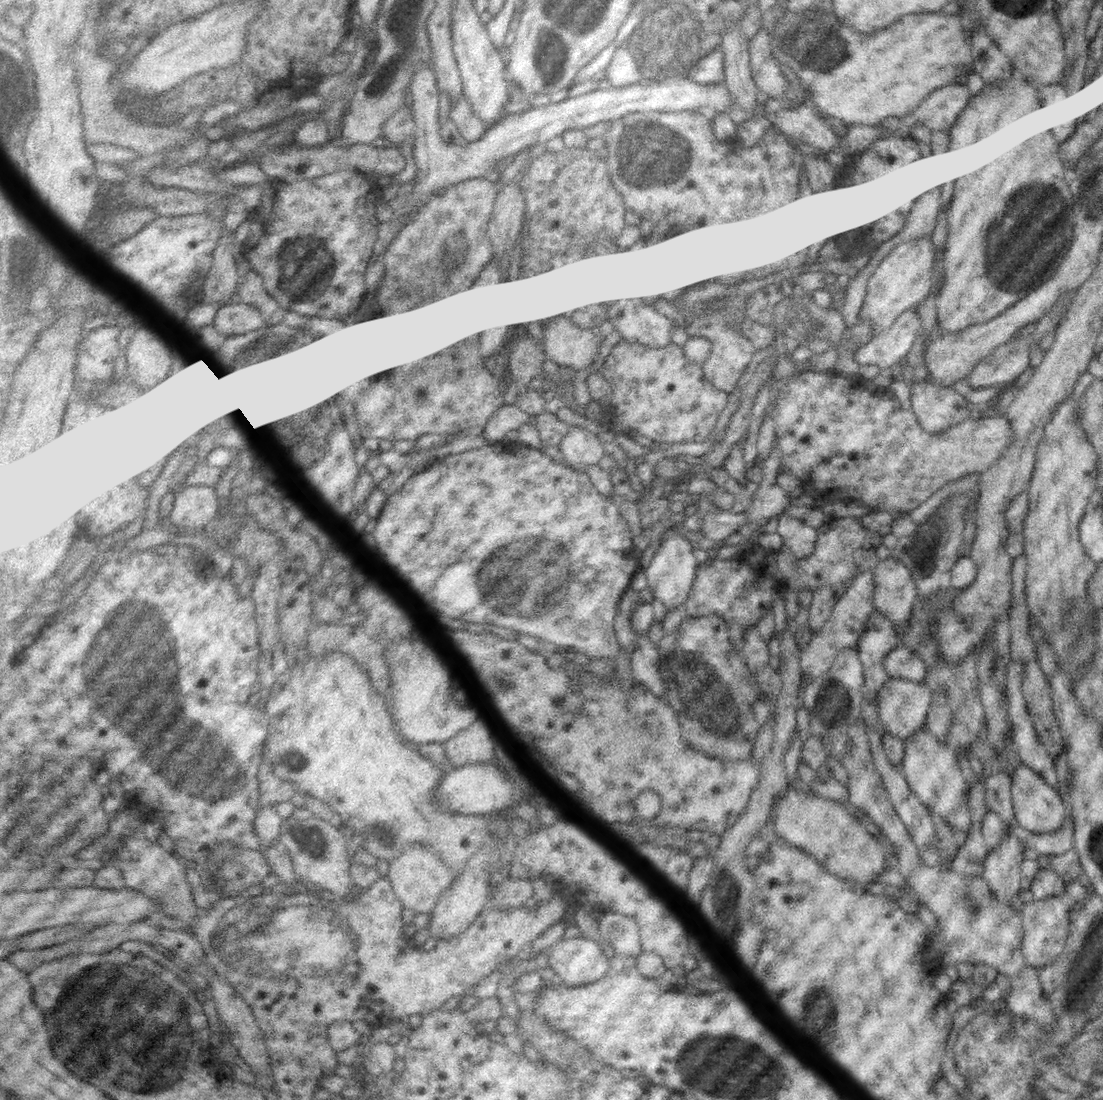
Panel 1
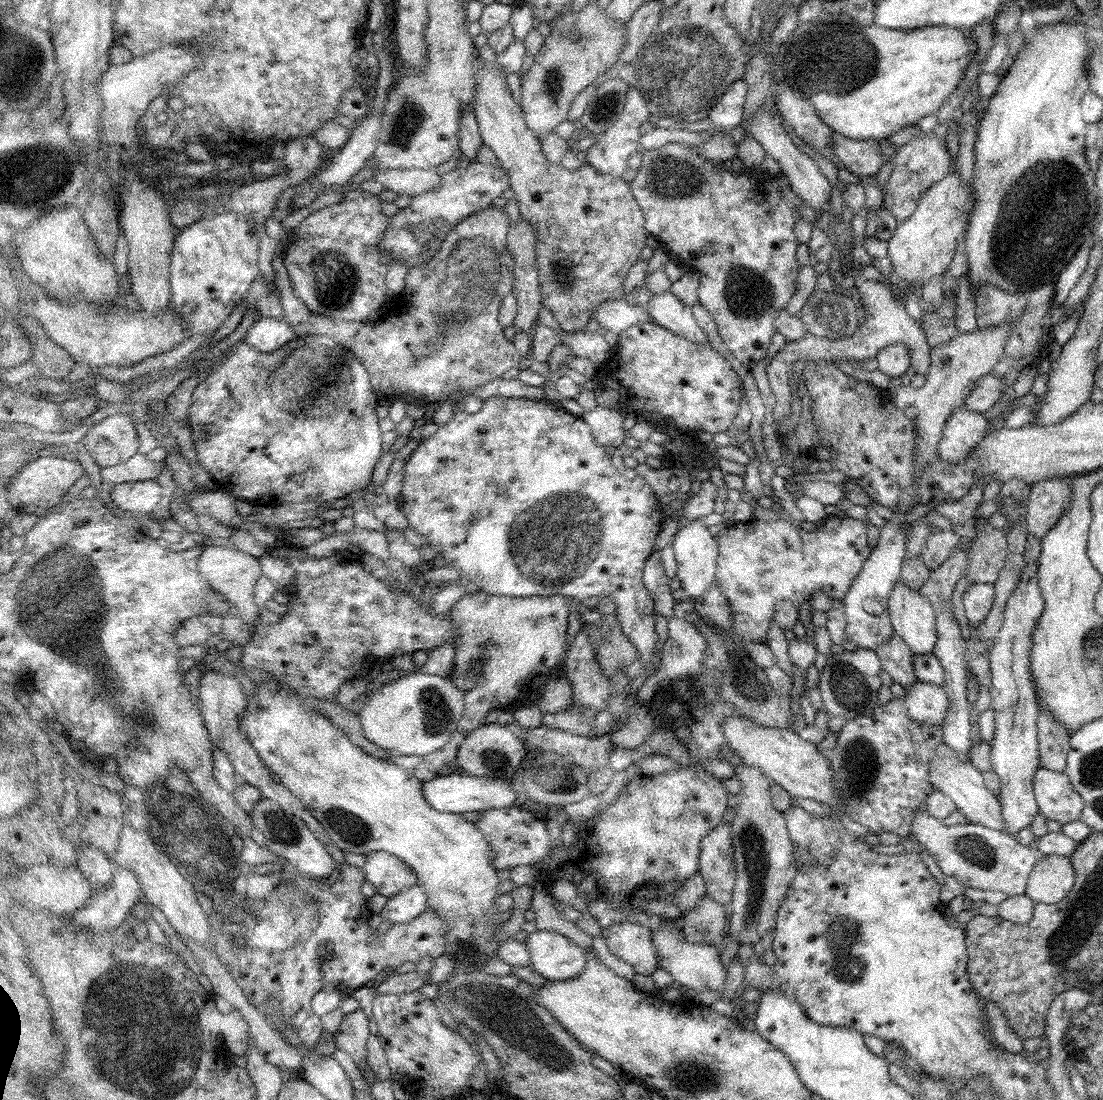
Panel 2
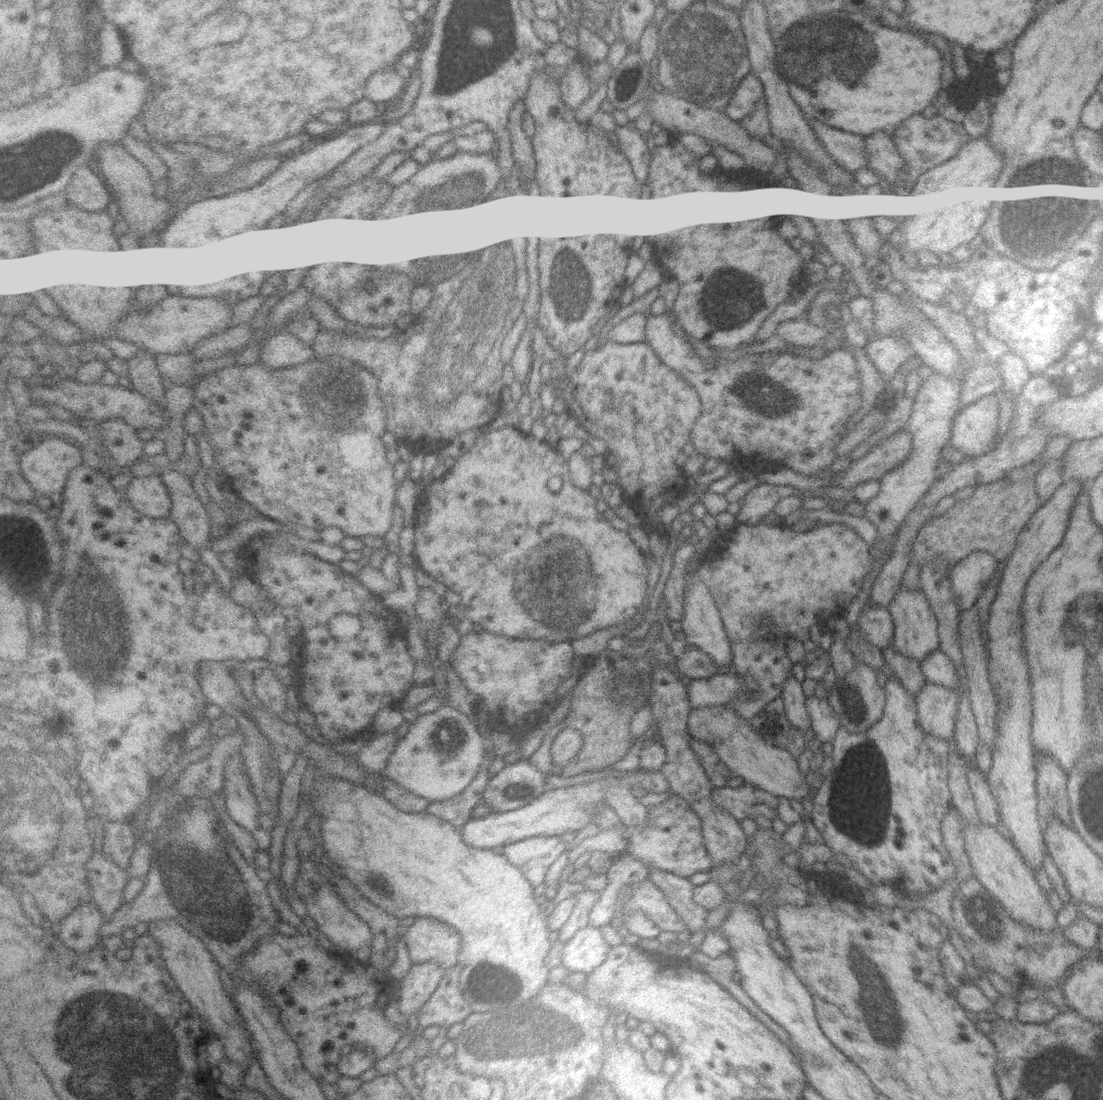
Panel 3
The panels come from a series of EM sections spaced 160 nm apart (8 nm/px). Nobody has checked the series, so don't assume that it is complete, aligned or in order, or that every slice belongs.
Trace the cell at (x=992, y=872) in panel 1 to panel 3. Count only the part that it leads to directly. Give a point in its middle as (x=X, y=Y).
(x=1013, y=784)

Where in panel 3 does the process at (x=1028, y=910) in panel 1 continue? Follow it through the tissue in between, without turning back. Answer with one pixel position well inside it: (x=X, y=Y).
(x=1089, y=990)

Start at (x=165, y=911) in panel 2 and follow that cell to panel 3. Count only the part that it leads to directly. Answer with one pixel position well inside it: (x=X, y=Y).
(x=188, y=957)

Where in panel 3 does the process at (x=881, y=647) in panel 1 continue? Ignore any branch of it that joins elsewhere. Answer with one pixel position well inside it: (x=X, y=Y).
(x=908, y=673)

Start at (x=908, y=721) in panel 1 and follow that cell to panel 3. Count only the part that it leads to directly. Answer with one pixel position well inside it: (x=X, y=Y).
(x=937, y=713)

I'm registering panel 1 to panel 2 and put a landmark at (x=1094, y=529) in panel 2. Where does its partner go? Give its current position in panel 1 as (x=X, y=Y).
(x=1087, y=504)

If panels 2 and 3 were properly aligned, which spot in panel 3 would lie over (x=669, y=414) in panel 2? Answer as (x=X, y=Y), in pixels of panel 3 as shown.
(x=637, y=435)

